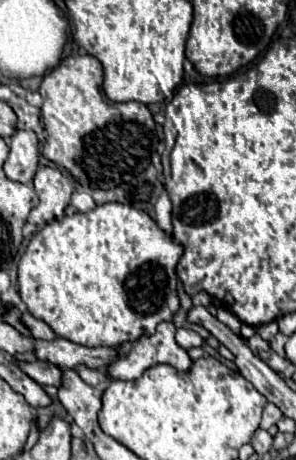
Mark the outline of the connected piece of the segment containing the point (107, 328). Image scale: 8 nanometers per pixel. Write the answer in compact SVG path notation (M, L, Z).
M104 203L104 205L94 207L88 213L74 213L72 217L64 217L64 219L56 219L56 215L54 215L54 219L50 223L38 228L38 233L30 238L26 253L22 255L20 263L18 263L18 293L20 293L22 301L26 303L28 311L36 319L46 321L58 337L66 337L68 341L74 341L80 345L116 349L118 345L134 341L134 337L138 337L138 333L154 333L158 323L172 321L172 315L180 307L178 293L176 293L176 263L182 257L182 245L178 245L174 239L166 237L166 233L154 223L154 219L148 213L142 213L142 211L138 211L130 205L122 205L122 203Z

